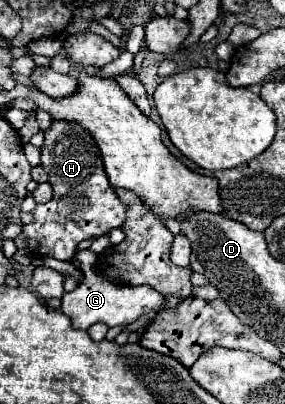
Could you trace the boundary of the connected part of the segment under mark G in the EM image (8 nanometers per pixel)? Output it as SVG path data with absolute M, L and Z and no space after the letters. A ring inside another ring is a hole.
M89 249L82 250L76 254L76 259L80 262L84 279L78 283L78 287L70 293L62 295L62 311L72 319L74 327L78 329L88 329L90 325L102 321L108 327L114 325L126 325L126 323L134 323L138 321L144 313L156 311L160 307L160 303L166 299L164 309L174 309L178 303L182 303L180 297L172 297L172 295L162 295L158 291L154 291L152 287L140 285L140 287L130 287L130 285L114 285L110 281L106 281L104 277L100 277L96 273L96 263L98 255Z

